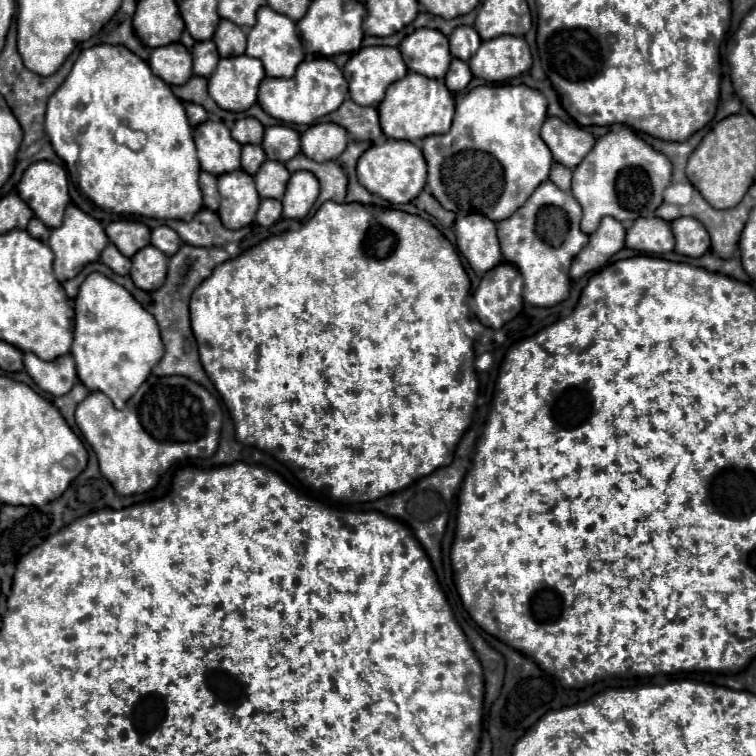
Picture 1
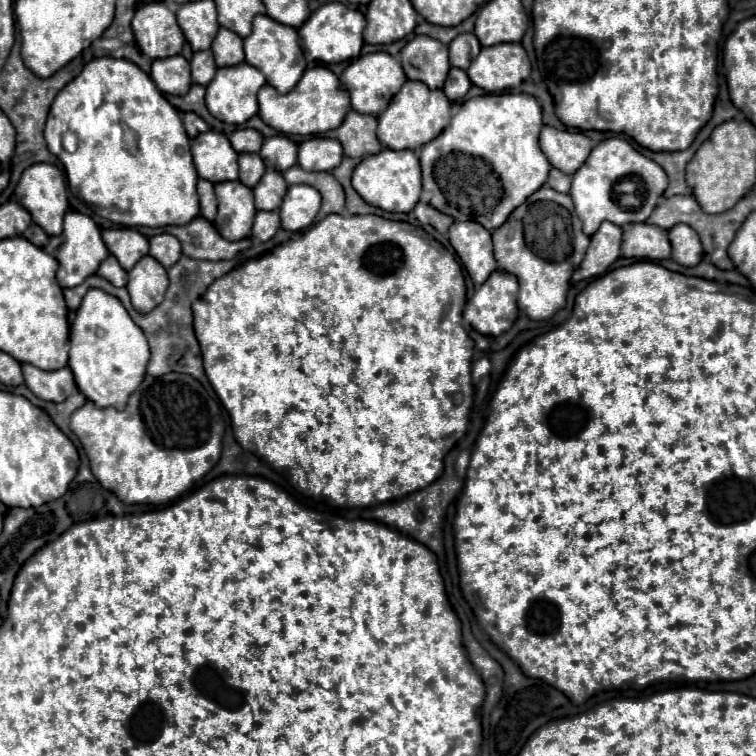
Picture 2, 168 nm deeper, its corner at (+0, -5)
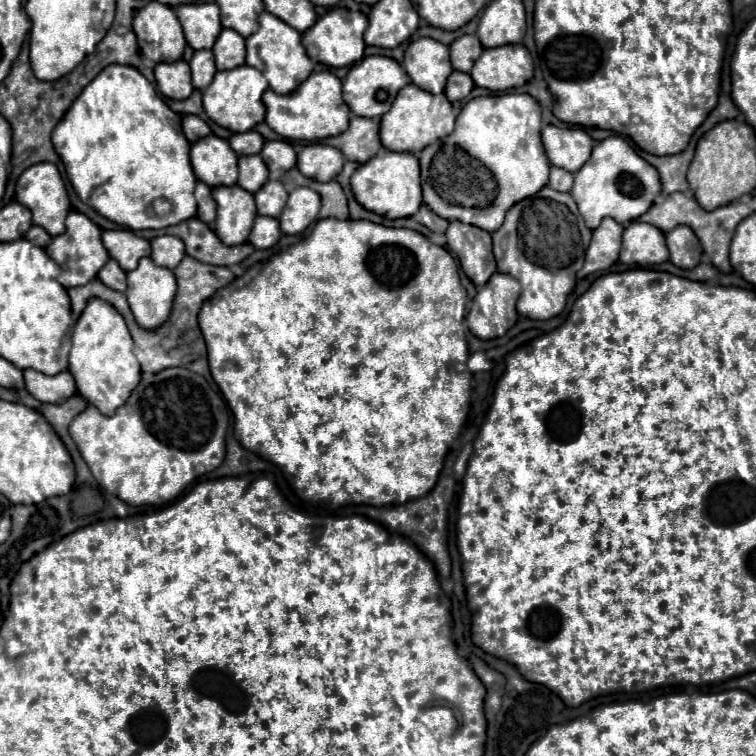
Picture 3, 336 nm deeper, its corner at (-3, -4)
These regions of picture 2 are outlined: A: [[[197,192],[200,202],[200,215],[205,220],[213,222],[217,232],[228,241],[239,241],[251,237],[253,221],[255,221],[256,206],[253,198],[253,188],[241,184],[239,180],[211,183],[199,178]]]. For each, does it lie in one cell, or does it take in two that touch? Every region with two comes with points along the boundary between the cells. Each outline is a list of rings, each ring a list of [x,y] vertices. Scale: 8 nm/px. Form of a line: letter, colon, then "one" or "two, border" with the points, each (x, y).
A: two, border (214, 184), (214, 194), (218, 203), (213, 222)

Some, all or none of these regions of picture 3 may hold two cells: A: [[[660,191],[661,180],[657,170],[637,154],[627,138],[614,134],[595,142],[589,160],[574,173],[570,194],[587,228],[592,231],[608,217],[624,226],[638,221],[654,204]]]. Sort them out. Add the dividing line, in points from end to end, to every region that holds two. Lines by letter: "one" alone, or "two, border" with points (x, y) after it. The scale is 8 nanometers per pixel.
A: one

